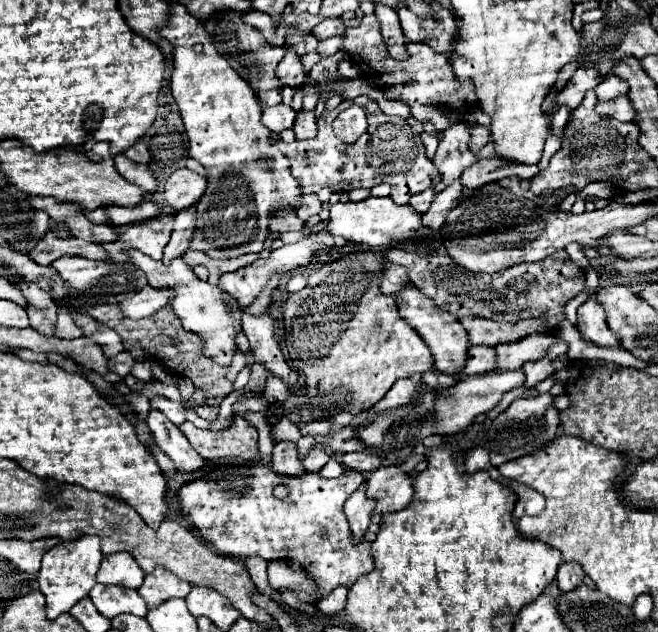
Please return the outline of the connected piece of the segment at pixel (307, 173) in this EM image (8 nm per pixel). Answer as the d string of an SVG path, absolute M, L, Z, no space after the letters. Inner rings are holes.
M343 102L335 110L323 112L323 116L317 120L319 122L319 134L315 138L309 140L296 139L291 143L279 140L276 145L289 158L291 173L295 179L301 182L301 190L305 194L317 192L323 186L329 186L333 192L349 192L357 186L373 188L373 186L385 182L385 178L389 178L391 198L393 198L393 190L399 190L399 192L403 190L403 174L385 176L385 174L389 174L389 166L381 166L381 162L369 162L369 166L365 166L365 158L361 158L361 154L353 154L353 144L339 142L337 136L331 132L331 124L335 120L335 114L339 114L347 106L349 106L349 102Z

